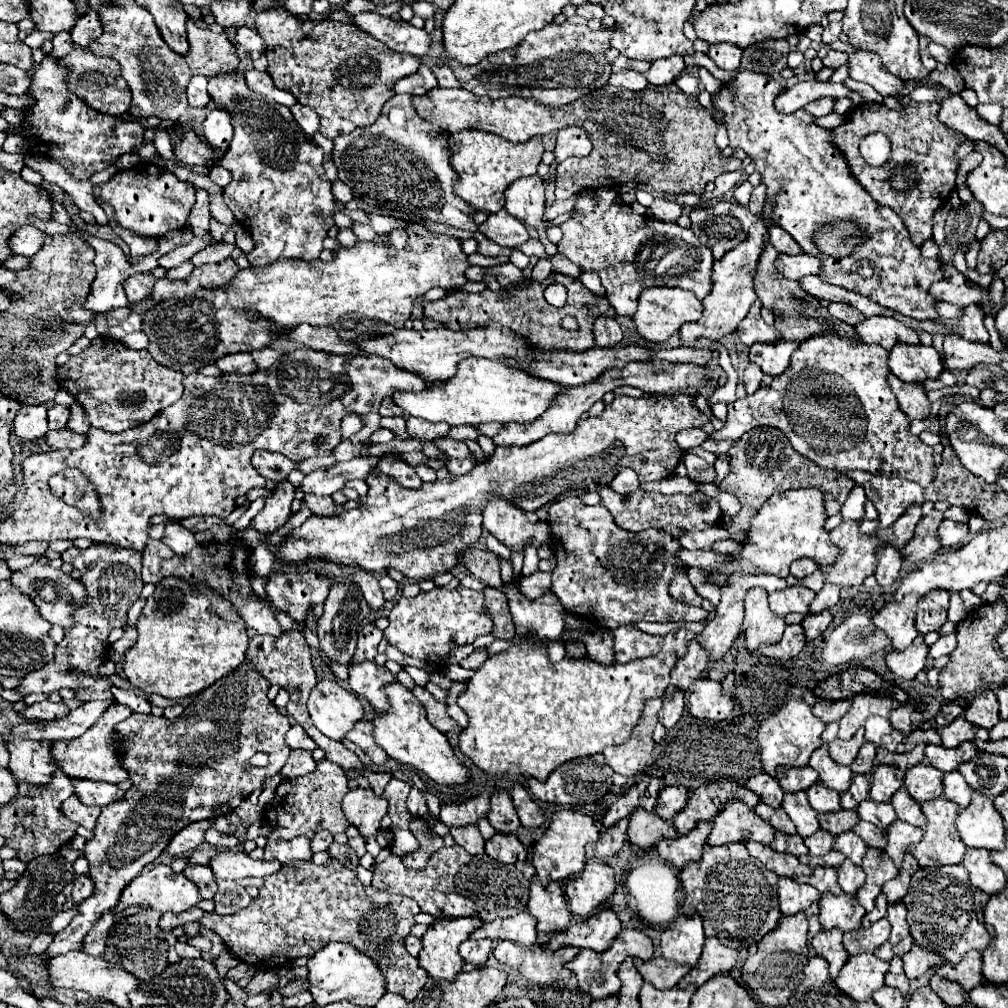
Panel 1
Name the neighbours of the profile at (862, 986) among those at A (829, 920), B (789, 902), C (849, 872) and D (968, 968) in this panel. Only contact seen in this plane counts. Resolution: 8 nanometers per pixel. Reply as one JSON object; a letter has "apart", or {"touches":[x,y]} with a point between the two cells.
{"A":"apart","B":"apart","C":"apart","D":"apart"}

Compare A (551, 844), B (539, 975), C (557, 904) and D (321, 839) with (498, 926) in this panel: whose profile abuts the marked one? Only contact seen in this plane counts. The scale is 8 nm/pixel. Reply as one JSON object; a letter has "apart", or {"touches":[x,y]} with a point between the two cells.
{"A":"apart","B":{"touches":[509,941]},"C":{"touches":[533,918]},"D":"apart"}

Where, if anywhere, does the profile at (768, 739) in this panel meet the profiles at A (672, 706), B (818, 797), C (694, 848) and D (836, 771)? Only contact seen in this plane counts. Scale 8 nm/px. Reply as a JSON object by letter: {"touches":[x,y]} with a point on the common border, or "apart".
{"A":"apart","B":"apart","C":"apart","D":{"touches":[812,753]}}

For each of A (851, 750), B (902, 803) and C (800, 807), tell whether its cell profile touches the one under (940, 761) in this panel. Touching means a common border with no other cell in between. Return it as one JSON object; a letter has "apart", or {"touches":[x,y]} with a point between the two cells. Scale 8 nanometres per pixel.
{"A":"apart","B":"apart","C":"apart"}

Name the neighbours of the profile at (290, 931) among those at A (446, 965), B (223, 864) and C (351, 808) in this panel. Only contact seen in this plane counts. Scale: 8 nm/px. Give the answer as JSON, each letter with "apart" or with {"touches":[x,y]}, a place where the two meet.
{"A":{"touches":[422,967]},"B":{"touches":[273,873]},"C":"apart"}

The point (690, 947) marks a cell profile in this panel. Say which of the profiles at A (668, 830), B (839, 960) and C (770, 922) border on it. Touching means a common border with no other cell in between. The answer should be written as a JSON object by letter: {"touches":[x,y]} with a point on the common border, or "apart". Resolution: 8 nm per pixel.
{"A":"apart","B":"apart","C":{"touches":[702,921]}}

